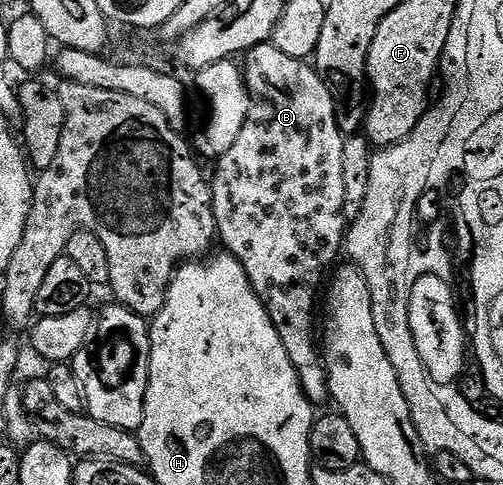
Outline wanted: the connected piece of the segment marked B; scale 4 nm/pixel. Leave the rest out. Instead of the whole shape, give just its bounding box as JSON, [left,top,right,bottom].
[210,42,349,405]

